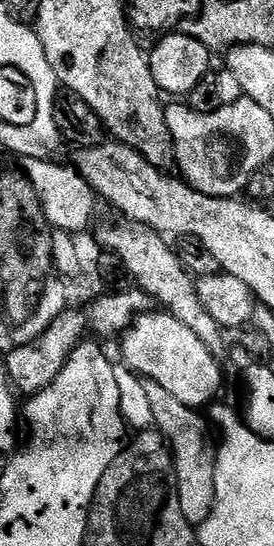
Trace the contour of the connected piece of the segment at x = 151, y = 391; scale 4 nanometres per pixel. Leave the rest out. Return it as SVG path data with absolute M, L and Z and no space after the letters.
M146 381L147 410L153 413L156 429L165 441L169 443L173 452L173 465L177 467L177 487L183 504L183 514L195 528L208 520L217 502L215 484L215 450L209 447L209 434L205 431L205 422L198 411L191 406L184 406L167 388L159 388L159 384Z

